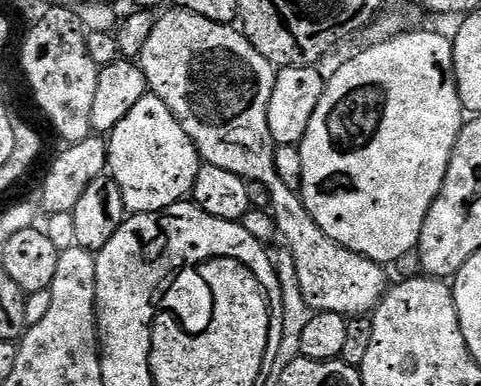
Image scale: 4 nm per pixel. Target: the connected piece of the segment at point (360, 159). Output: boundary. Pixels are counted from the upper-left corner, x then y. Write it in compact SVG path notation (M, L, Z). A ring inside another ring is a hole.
M406 30L401 33L400 36L391 38L387 42L379 42L378 44L370 44L362 47L362 52L357 52L353 57L350 58L346 64L341 64L333 72L333 77L330 75L325 81L325 89L323 94L319 98L319 106L315 106L315 114L311 114L311 122L307 126L307 134L301 139L300 150L301 150L301 161L303 162L303 174L301 175L301 187L299 193L301 200L304 202L307 210L311 214L311 218L319 224L320 230L327 234L328 238L334 240L335 243L341 244L349 251L353 251L357 255L365 256L368 260L373 260L375 263L382 266L389 266L392 260L401 260L405 255L412 253L417 247L419 242L419 234L423 230L423 222L427 218L427 210L431 210L431 206L435 202L435 198L439 194L439 190L443 186L443 178L447 174L447 166L451 162L451 154L455 150L455 142L459 138L463 127L463 109L461 107L461 99L457 93L457 81L453 79L453 42L452 39L447 35L440 36L437 32L412 32L412 30Z

